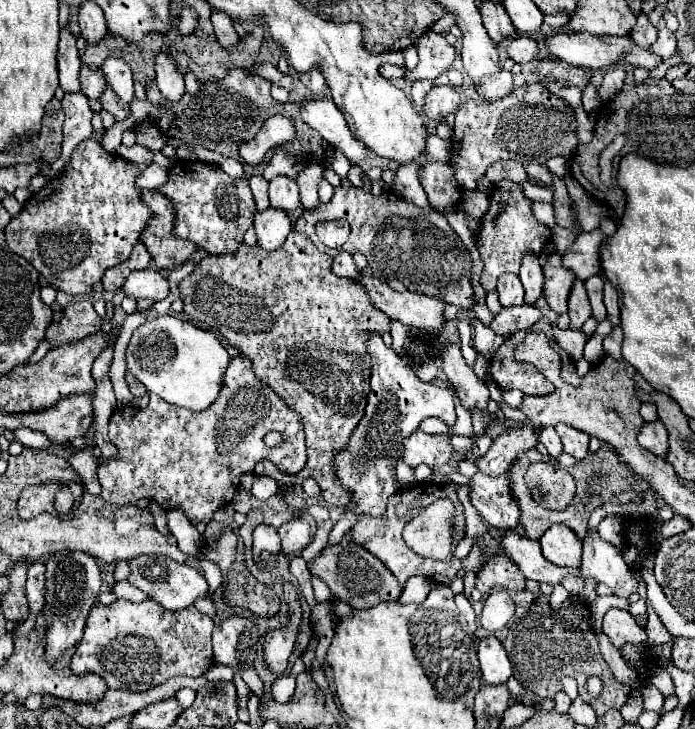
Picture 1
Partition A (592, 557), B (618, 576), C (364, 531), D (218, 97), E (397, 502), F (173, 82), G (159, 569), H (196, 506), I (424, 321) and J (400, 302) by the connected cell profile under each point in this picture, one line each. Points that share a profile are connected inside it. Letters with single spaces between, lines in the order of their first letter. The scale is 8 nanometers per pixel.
A B
C E
D
F
G
H
I J

